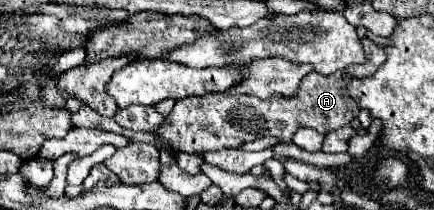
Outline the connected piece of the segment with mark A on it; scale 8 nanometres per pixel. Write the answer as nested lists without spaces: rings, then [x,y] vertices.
[[[361,38],[365,50],[365,64],[349,66],[343,72],[321,76],[307,74],[293,98],[273,96],[267,100],[255,96],[233,96],[233,94],[205,94],[189,96],[175,102],[173,110],[165,116],[165,126],[159,126],[155,136],[163,148],[175,148],[189,154],[203,154],[209,150],[221,148],[239,148],[247,142],[253,142],[259,136],[277,136],[279,140],[289,142],[299,128],[313,128],[319,134],[329,134],[347,126],[357,118],[359,106],[347,94],[347,84],[357,76],[371,76],[385,62],[385,52],[381,46],[373,44],[369,38]]]

